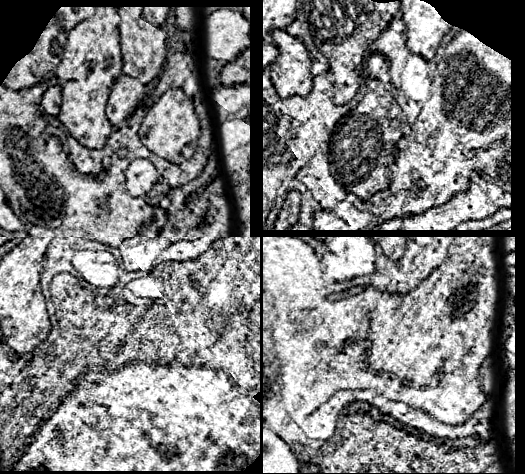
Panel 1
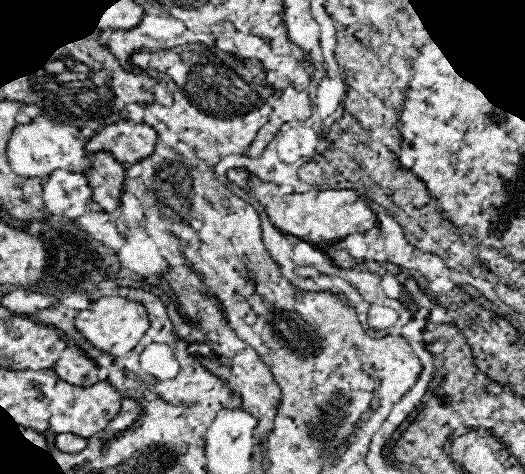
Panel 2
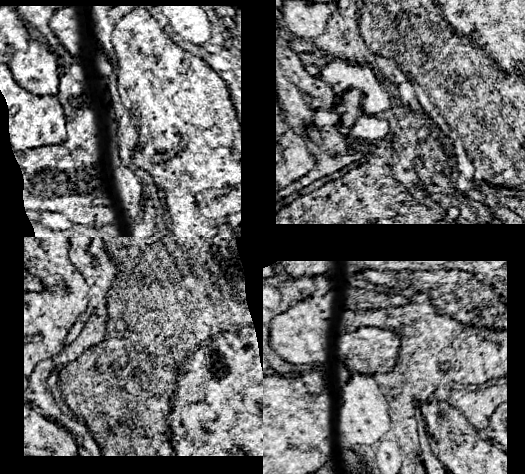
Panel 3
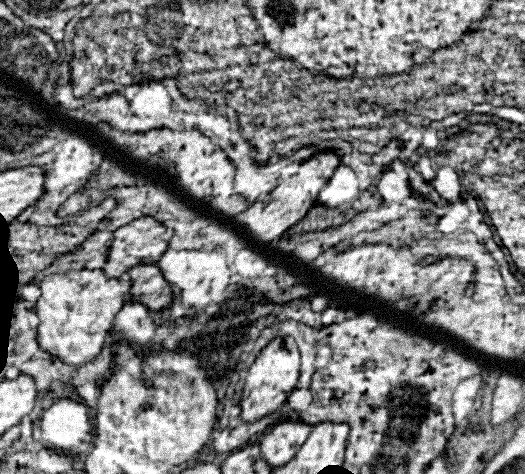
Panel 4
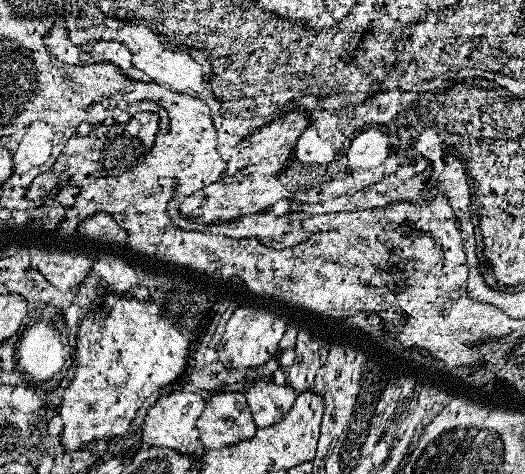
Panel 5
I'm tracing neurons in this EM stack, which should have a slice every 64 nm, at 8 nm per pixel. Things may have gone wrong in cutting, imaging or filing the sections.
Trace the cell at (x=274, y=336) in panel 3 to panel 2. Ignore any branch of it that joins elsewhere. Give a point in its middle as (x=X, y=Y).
(x=37, y=150)

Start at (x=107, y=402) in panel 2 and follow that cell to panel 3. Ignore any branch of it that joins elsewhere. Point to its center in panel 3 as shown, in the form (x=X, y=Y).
(x=27, y=121)

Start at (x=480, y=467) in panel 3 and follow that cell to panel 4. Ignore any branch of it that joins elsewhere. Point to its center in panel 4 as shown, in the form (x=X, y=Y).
(x=285, y=206)

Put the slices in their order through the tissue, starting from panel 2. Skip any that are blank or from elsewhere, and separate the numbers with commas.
2, 1, 5, 4, 3

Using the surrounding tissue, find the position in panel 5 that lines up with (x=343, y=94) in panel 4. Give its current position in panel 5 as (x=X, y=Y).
(x=324, y=45)

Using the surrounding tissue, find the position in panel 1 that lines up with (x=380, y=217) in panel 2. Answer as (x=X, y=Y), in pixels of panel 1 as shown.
(x=26, y=363)

